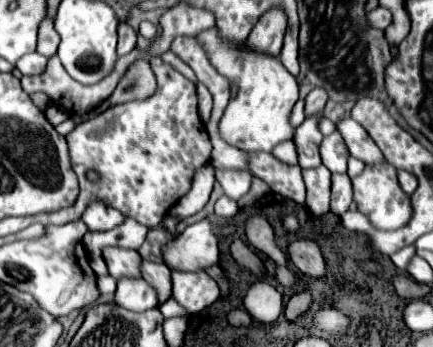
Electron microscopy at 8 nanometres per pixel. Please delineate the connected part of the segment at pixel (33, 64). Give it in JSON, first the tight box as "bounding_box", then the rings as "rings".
{"bounding_box":[17,52,47,74],"rings":[[[33,52],[33,54],[27,54],[25,58],[21,58],[21,62],[17,62],[17,68],[23,72],[23,74],[41,74],[47,66],[47,58],[41,56],[39,52]]]}

